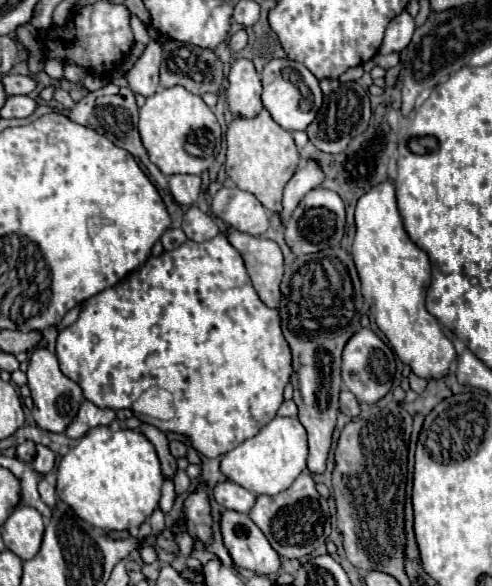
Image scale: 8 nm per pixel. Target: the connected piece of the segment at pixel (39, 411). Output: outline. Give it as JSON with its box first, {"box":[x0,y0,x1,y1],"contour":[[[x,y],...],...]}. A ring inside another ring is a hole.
{"box":[26,347,84,433],"contour":[[[36,347],[36,351],[32,351],[26,377],[28,377],[28,387],[30,387],[32,399],[34,399],[32,417],[36,419],[36,425],[40,429],[46,429],[46,431],[64,433],[66,427],[74,421],[74,417],[76,417],[76,413],[80,409],[80,403],[84,399],[82,389],[60,371],[56,355],[50,353],[44,347]]]}

